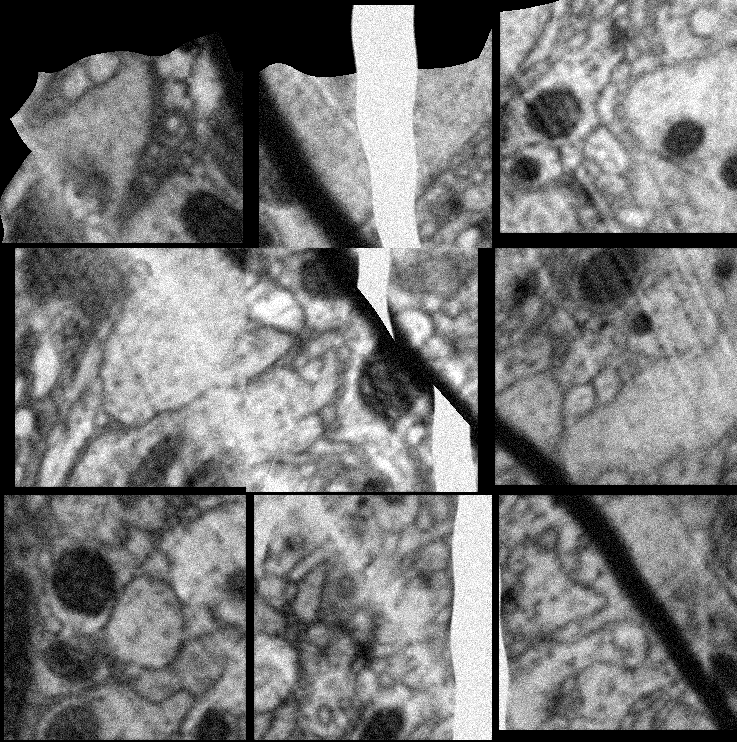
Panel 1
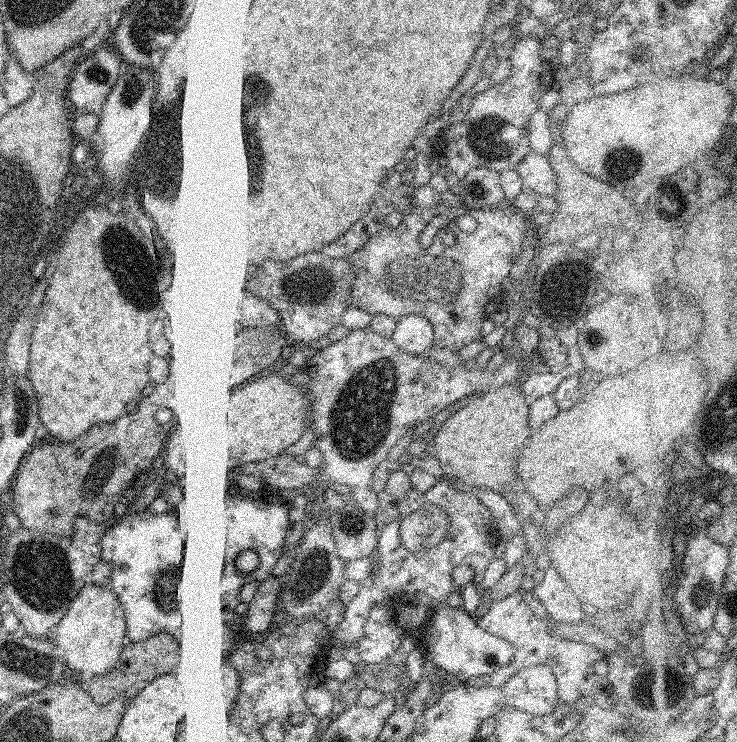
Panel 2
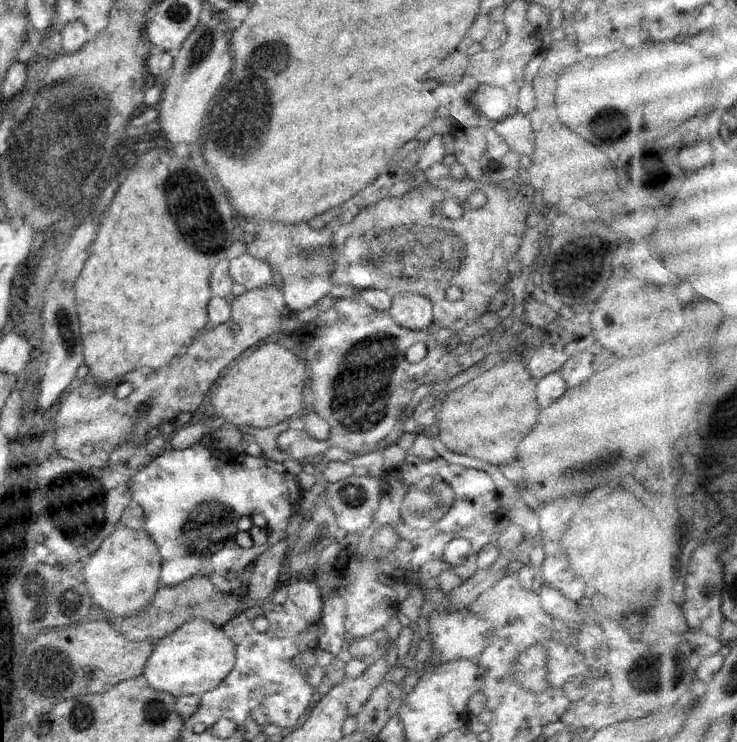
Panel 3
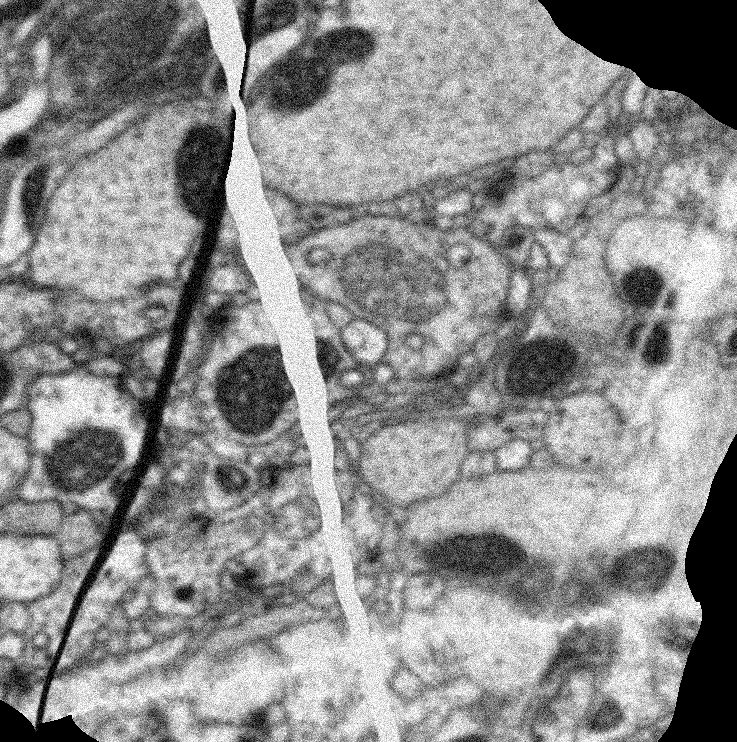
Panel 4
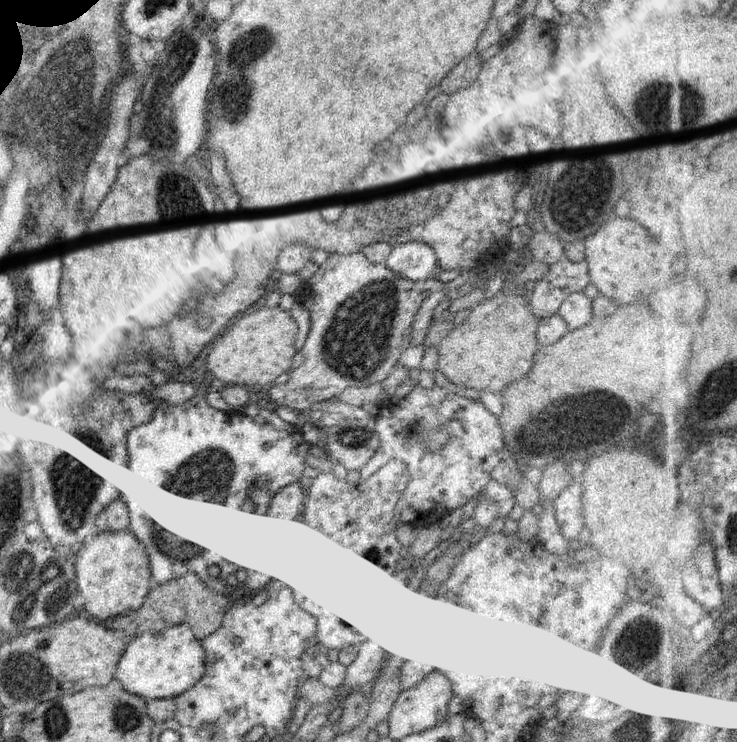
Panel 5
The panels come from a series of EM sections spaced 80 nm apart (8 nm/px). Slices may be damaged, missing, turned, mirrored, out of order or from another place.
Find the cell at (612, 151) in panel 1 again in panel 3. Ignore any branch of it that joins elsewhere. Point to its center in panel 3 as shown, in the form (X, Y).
(519, 132)

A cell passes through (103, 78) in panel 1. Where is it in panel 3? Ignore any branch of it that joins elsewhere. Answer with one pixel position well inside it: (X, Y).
(97, 4)

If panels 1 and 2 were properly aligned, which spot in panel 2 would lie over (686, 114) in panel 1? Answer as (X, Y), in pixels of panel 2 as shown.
(620, 143)

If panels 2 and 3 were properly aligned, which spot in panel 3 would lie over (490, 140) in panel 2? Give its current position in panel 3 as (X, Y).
(481, 100)

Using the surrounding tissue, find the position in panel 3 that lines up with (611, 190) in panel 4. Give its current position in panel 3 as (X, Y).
(538, 53)

